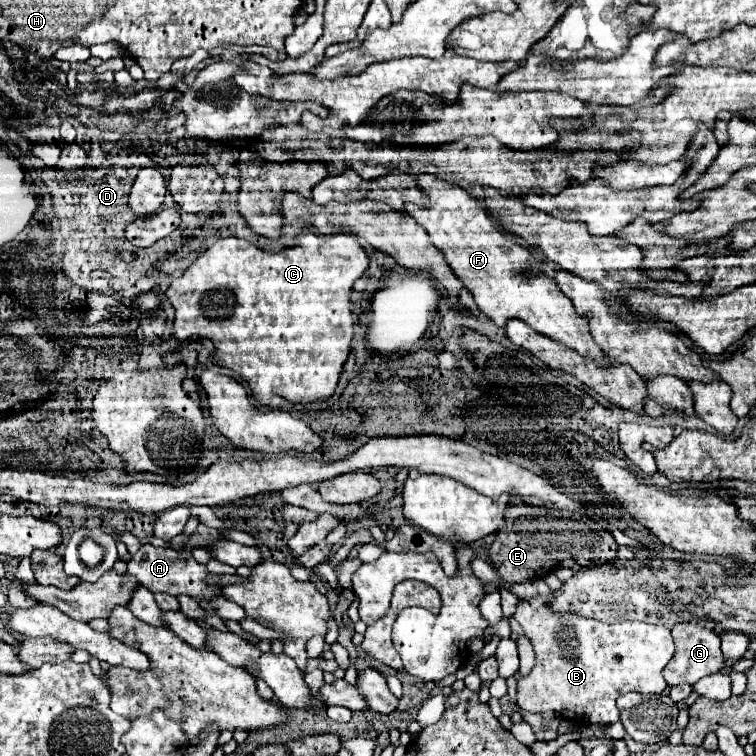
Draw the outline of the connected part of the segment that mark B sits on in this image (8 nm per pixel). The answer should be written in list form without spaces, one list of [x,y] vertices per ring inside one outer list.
[[[553,596],[521,600],[515,612],[537,652],[533,670],[517,682],[517,704],[521,710],[553,710],[567,720],[587,718],[591,724],[609,726],[619,722],[615,700],[621,694],[661,694],[667,688],[661,672],[675,652],[667,626],[647,622],[605,624],[571,612],[553,612],[549,608],[551,602]]]

